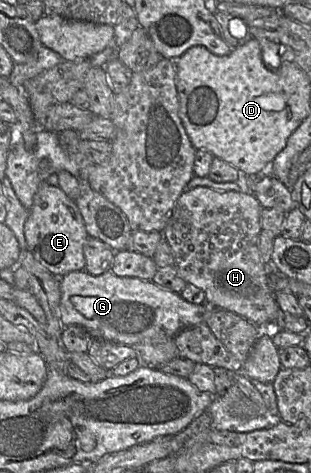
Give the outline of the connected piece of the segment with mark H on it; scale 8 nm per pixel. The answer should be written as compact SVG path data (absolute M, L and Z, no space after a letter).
M196 187L180 195L162 234L172 250L179 277L205 293L205 304L210 308L235 313L259 327L262 332L273 332L282 329L282 313L269 283L269 268L262 262L258 248L262 231L261 210L257 198L249 191L218 192L207 187Z

